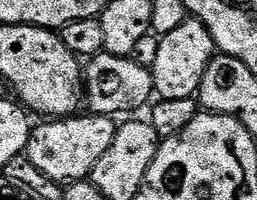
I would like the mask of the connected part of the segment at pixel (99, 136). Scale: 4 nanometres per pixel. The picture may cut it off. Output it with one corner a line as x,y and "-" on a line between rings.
82,112
69,118
43,121
43,126
35,125
30,131
30,142
25,148
26,157
48,176
48,180
59,184
81,182
94,173
97,161
112,144
118,126
113,117
93,112

